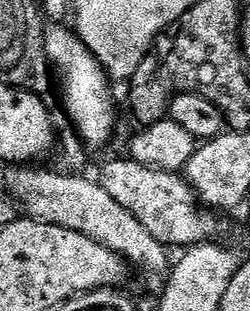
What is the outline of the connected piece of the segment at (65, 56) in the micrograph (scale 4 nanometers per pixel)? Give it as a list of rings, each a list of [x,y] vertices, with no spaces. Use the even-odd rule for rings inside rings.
[[[57,22],[44,29],[45,56],[49,60],[50,69],[55,73],[55,80],[61,83],[61,100],[65,103],[65,112],[74,124],[76,135],[86,149],[101,148],[113,136],[113,92],[111,81],[105,75],[102,67],[95,57],[85,48],[85,44],[74,32],[72,27]]]

